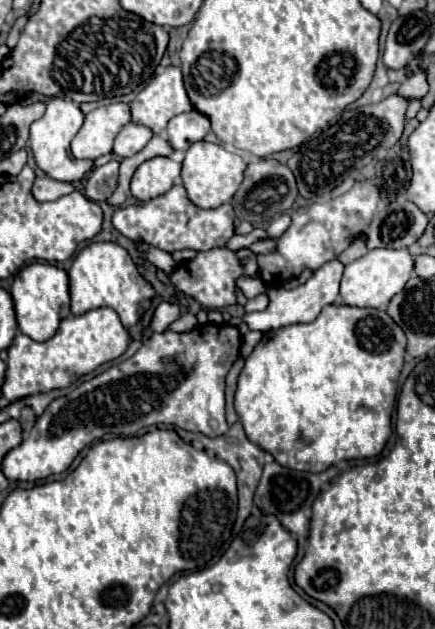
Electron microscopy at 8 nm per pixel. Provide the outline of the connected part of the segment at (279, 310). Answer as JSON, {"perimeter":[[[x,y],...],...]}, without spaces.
{"perimeter":[[[330,260],[324,266],[320,266],[306,284],[300,284],[298,288],[292,288],[292,290],[272,288],[272,290],[268,290],[268,296],[270,296],[268,308],[262,312],[246,314],[244,322],[248,324],[250,330],[258,330],[258,332],[268,332],[268,330],[276,330],[276,328],[298,324],[298,322],[312,322],[324,306],[332,304],[338,298],[342,270],[344,270],[344,264],[340,260]]]}

